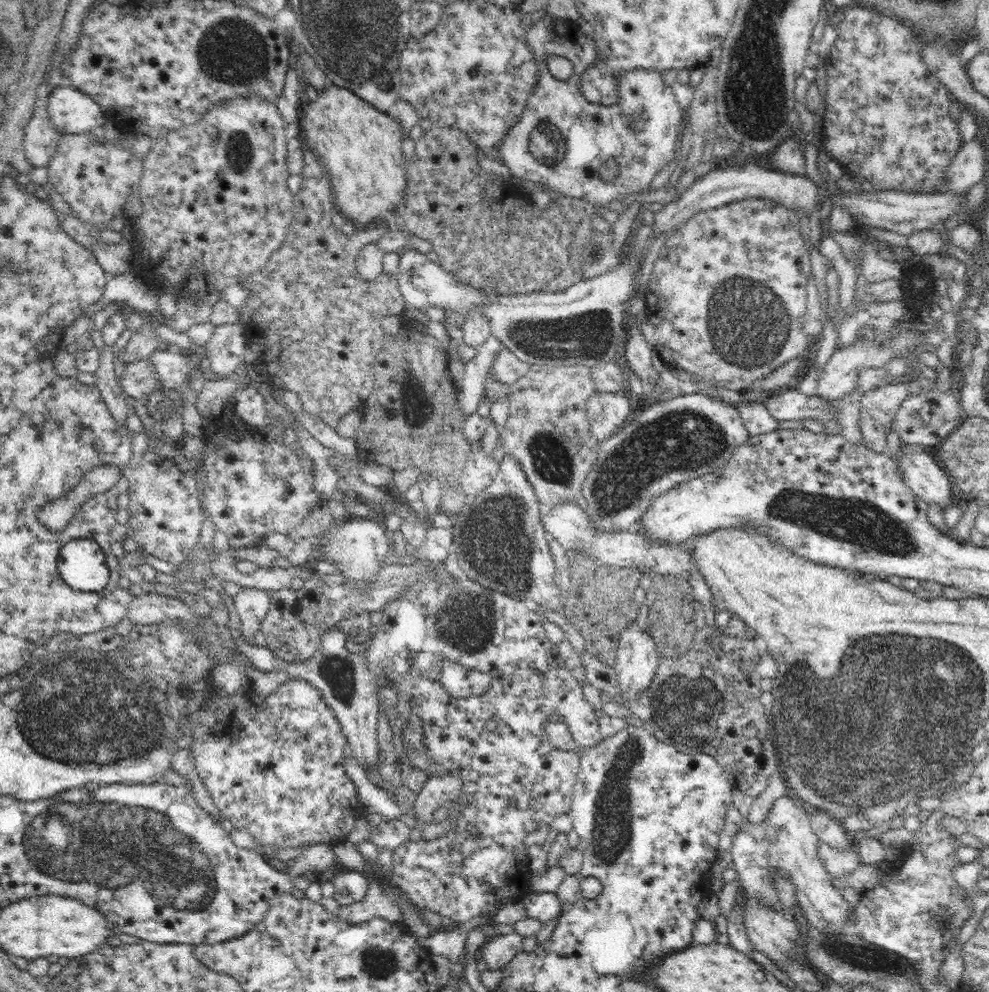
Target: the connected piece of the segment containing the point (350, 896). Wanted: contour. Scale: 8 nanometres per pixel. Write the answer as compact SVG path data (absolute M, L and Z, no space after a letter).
M348 871L336 874L332 878L335 891L333 898L342 905L352 904L364 898L369 889L370 877L360 871Z

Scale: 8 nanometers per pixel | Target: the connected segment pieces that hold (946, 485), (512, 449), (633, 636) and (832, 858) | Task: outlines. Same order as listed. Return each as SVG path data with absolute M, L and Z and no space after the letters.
M904 444L902 446L902 456L898 460L900 470L904 474L904 482L911 488L911 492L926 504L938 504L944 511L952 499L952 478L950 474L940 464L937 455L926 453L918 446Z
M537 363L529 365L526 374L509 385L509 417L500 429L499 440L505 454L516 459L533 486L542 516L546 516L558 504L576 502L582 496L584 482L598 458L599 443L594 441L586 415L586 404L590 396L599 390L592 382L590 374L592 370L588 366L548 366L547 363Z
M635 623L620 632L614 662L620 695L629 701L637 700L650 687L659 662L657 646L646 628L638 630Z
M826 842L818 844L818 857L826 868L831 878L840 878L851 874L861 865L858 847L852 842L845 850L838 851L830 847Z

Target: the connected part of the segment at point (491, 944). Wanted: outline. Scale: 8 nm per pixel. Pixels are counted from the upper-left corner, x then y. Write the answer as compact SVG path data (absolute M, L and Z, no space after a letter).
M514 931L506 935L497 934L479 952L488 964L488 971L494 971L506 967L522 950L522 936Z

